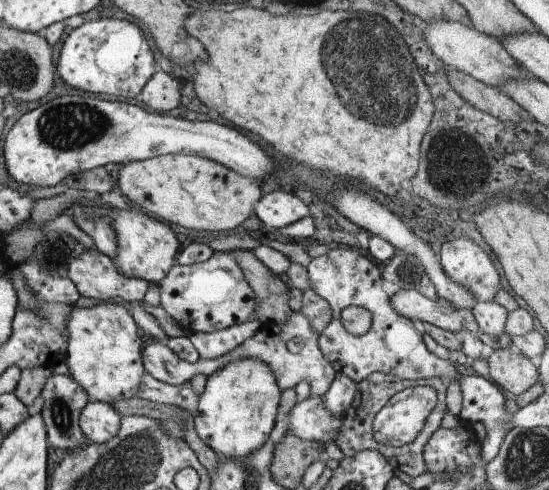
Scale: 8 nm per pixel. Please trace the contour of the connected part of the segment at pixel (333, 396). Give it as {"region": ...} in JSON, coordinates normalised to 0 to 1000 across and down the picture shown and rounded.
{"region":[[[612,763],[597,798],[590,802],[587,818],[590,831],[608,843],[608,851],[625,851],[632,835],[643,824],[645,812],[652,806],[654,786],[641,771],[630,765]]]}

